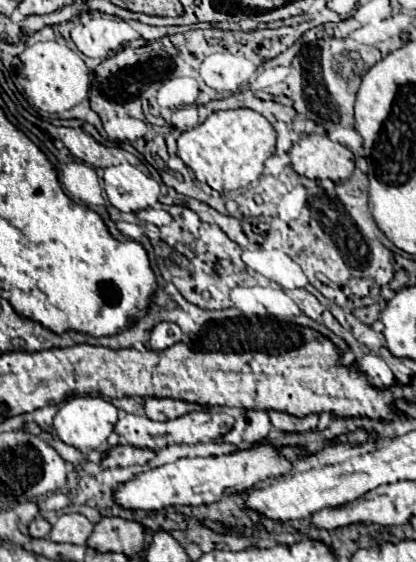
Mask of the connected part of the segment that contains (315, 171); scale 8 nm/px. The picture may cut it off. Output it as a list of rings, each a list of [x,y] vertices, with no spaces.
[[[310,134],[298,140],[290,150],[290,160],[300,176],[314,180],[330,178],[332,182],[340,182],[354,172],[354,154],[328,136]]]

